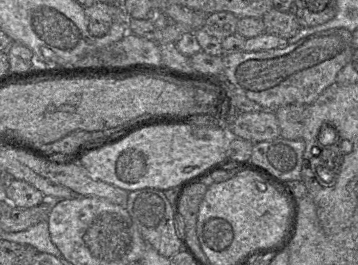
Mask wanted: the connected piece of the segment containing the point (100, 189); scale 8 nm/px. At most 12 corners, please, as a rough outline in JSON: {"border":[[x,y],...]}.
{"border":[[79,163],[46,164],[46,178],[79,196],[125,206],[130,192],[92,179]]}

